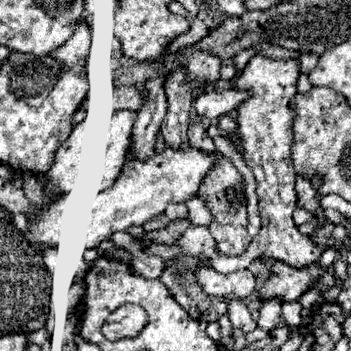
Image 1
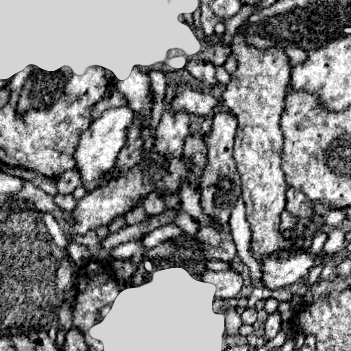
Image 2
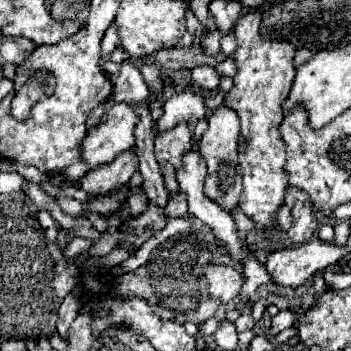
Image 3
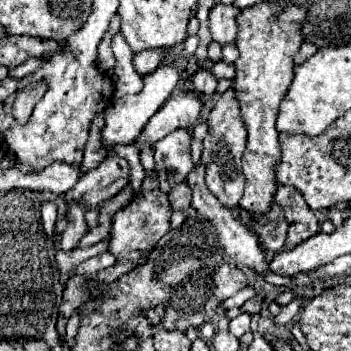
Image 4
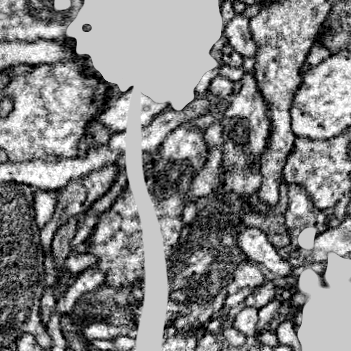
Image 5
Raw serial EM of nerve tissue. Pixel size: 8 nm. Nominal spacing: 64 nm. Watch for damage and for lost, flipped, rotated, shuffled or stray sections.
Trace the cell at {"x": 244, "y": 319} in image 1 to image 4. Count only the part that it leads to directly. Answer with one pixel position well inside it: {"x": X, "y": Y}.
{"x": 227, "y": 346}

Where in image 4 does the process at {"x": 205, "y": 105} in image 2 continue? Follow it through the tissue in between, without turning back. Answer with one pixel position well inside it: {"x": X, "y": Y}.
{"x": 181, "y": 111}

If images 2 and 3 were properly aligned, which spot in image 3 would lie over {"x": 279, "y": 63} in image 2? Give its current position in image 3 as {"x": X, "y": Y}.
{"x": 282, "y": 64}

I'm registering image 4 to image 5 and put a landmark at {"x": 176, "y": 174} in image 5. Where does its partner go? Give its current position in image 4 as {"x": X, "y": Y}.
{"x": 166, "y": 175}

